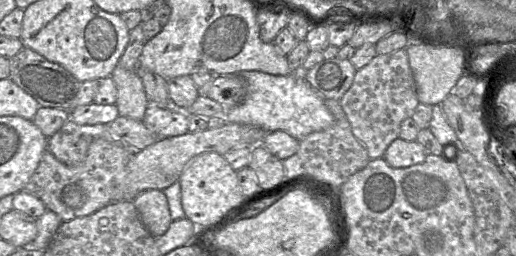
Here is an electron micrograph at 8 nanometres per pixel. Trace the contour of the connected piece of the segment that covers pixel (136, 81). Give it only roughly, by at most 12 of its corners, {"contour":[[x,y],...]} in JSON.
{"contour":[[116,66],[119,116],[142,121],[149,101],[136,70]]}

